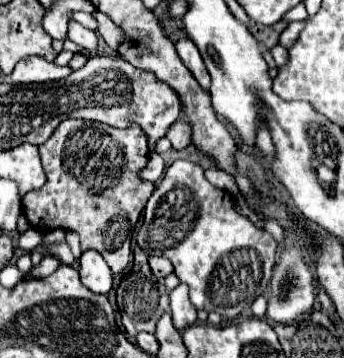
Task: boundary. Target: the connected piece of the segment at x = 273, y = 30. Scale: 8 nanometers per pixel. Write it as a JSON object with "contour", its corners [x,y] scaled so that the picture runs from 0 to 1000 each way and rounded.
{"contour":[[[814,56],[814,61],[802,61],[797,73],[756,73],[756,67],[733,67],[721,84],[733,89],[733,101],[750,112],[750,117],[762,117],[779,140],[785,134],[797,134],[802,123],[808,123],[808,106],[814,106],[814,95],[820,95],[820,84],[837,73],[837,61],[831,56]]]}

